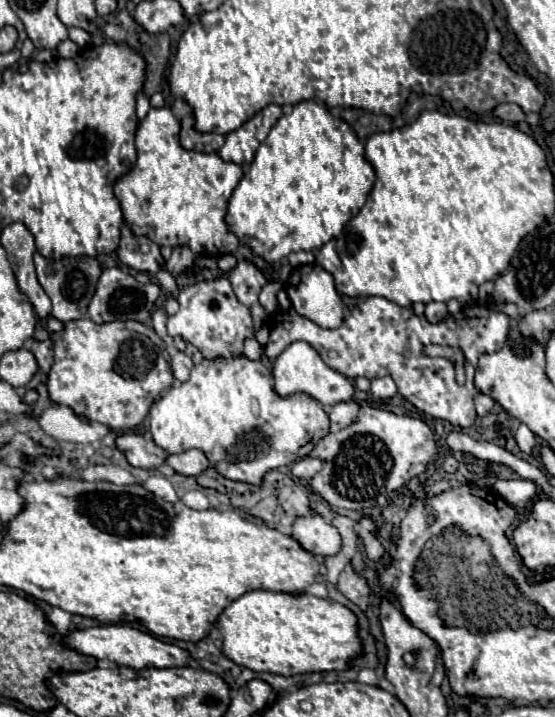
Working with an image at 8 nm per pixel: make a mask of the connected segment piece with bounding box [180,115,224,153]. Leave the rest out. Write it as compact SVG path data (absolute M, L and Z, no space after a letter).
M192 115L184 117L180 121L180 145L188 151L200 151L200 153L216 153L224 145L224 137L216 133L198 133L194 131L194 119Z

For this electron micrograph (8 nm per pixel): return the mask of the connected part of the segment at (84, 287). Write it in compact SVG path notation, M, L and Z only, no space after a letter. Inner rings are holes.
M34 253L34 265L36 265L38 281L40 281L42 289L46 291L46 295L52 301L52 317L56 317L62 323L86 317L88 303L90 303L90 299L94 295L96 281L98 281L98 277L102 273L100 263L96 259L92 259L92 257L70 257L70 259L52 261L52 259L42 257L40 253Z

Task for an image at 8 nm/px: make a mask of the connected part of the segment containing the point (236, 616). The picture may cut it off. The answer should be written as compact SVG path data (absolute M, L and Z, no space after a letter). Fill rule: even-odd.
M248 591L232 601L218 617L222 653L252 671L298 675L312 671L340 671L350 657L360 655L356 615L344 605L308 593Z

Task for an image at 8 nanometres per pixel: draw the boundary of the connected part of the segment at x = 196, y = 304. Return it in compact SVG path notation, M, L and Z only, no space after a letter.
M226 277L184 287L178 295L178 303L178 313L168 317L168 335L182 337L186 343L192 343L206 359L234 359L244 355L244 341L254 337L254 327L250 311L236 299Z

